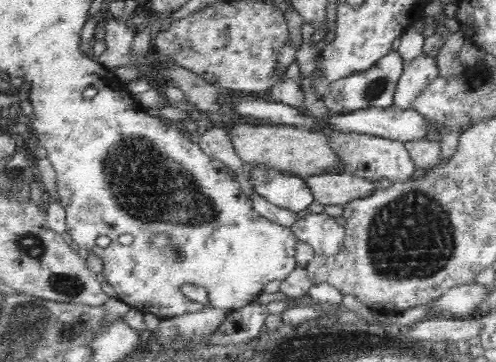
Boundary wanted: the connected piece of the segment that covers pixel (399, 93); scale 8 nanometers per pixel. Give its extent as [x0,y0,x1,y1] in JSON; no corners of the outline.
[394,51,440,109]

